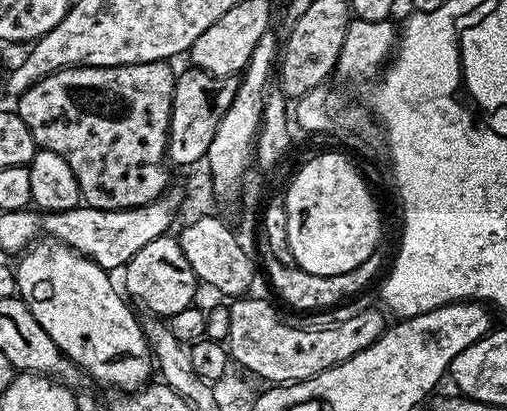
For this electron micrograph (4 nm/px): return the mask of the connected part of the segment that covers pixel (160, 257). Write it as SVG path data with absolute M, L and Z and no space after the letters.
M166 235L151 239L151 243L147 243L147 247L139 251L139 255L135 255L126 263L123 276L126 289L124 292L134 302L137 300L146 309L146 314L154 317L168 319L196 302L193 300L197 297L199 278L191 269L191 263L187 261L187 255L183 253L183 247L176 236Z

